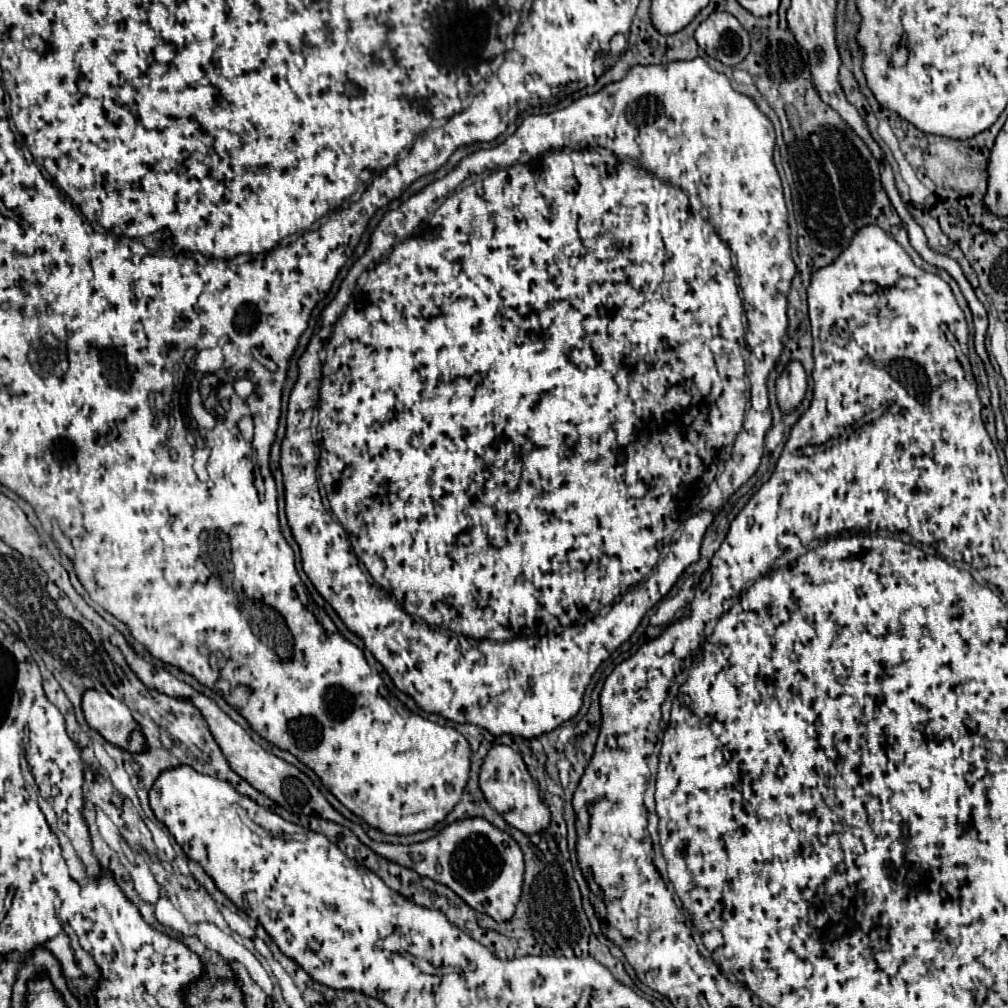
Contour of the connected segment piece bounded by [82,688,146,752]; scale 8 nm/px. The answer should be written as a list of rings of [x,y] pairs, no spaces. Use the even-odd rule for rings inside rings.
[[[86,690],[82,696],[82,712],[88,726],[98,730],[110,744],[128,752],[144,750],[146,740],[128,706],[106,690]]]

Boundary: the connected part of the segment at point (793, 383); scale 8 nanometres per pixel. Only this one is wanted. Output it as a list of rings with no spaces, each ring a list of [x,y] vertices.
[[[790,362],[776,382],[776,396],[778,396],[780,410],[784,414],[796,410],[804,400],[806,390],[808,390],[808,382],[806,382],[806,372],[802,364]]]

